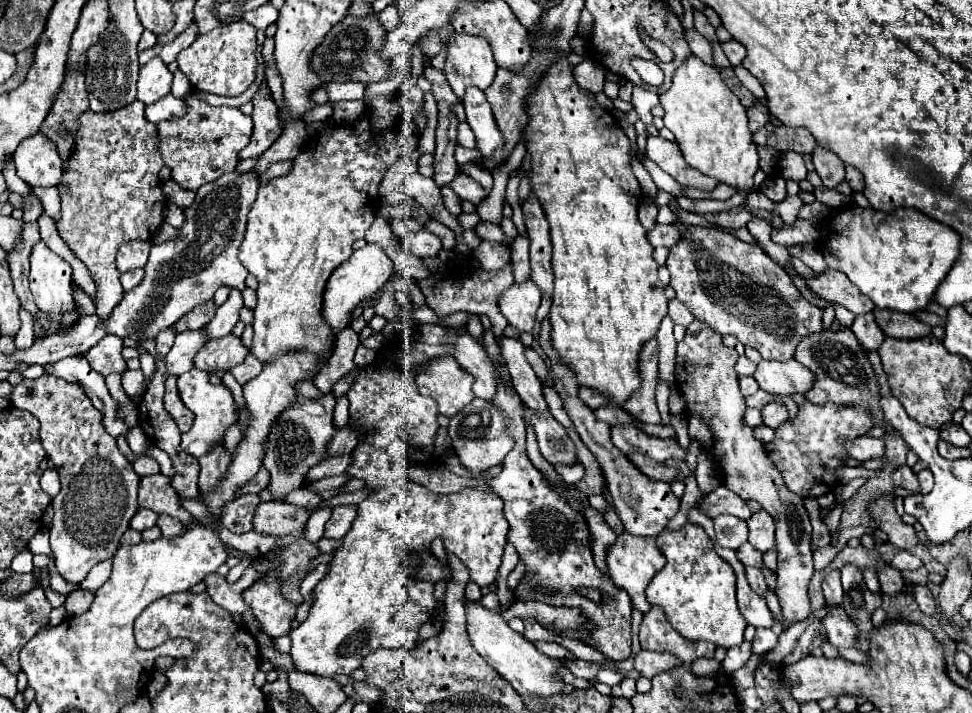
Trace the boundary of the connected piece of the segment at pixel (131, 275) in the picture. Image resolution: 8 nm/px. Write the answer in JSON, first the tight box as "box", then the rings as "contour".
{"box":[121,269,145,291],"contour":[[[135,269],[135,271],[127,271],[127,273],[123,273],[123,275],[121,275],[121,285],[123,285],[123,289],[129,291],[129,289],[137,287],[139,281],[143,279],[143,275],[145,275],[143,269]]]}

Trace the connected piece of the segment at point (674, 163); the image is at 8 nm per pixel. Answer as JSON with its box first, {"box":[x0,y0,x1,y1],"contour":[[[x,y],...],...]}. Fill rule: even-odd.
{"box":[645,135,717,191],"contour":[[[649,135],[645,155],[647,155],[649,161],[657,163],[665,173],[669,173],[681,185],[697,187],[697,189],[703,189],[703,191],[711,191],[711,189],[717,187],[717,181],[713,181],[711,177],[691,169],[683,161],[683,155],[681,155],[677,143],[671,143],[663,137],[651,137]]]}

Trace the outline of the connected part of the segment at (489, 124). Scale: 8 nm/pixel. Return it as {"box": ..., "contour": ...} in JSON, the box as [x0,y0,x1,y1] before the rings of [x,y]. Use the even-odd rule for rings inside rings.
{"box":[461,87,503,157],"contour":[[[467,87],[461,103],[465,107],[467,123],[477,137],[477,147],[483,153],[483,157],[503,147],[503,135],[499,133],[499,127],[493,121],[493,113],[491,113],[491,107],[487,105],[485,93],[481,89]]]}

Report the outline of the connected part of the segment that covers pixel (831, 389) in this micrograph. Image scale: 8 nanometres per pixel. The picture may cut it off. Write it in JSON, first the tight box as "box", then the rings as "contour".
{"box":[795,327,895,433],"contour":[[[843,327],[839,333],[831,333],[829,329],[825,329],[823,333],[815,333],[813,337],[805,337],[799,343],[795,359],[799,363],[803,363],[805,367],[809,367],[817,377],[813,389],[805,395],[811,403],[833,401],[837,405],[849,405],[849,403],[865,401],[869,405],[871,415],[875,417],[875,425],[887,425],[887,433],[895,431],[891,427],[891,423],[885,421],[883,411],[879,409],[879,391],[877,391],[875,373],[871,369],[871,363],[867,361],[865,351],[861,349],[857,337],[851,333],[851,329]]]}

